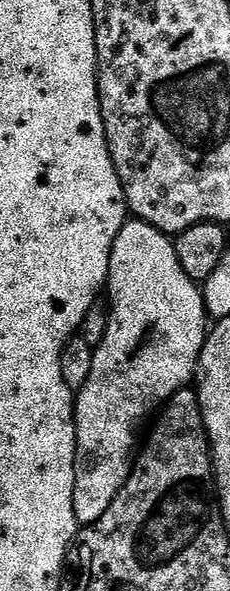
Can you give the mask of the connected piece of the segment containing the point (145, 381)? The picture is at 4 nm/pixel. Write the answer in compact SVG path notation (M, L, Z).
M130 219L115 238L109 263L107 296L108 292L113 299L109 325L105 328L101 345L98 343L93 353L91 374L75 396L77 460L72 479L73 509L81 526L91 525L103 518L107 506L111 506L129 477L131 457L135 452L133 439L137 436L141 419L149 411L152 413L158 406L164 405L180 388L194 383L197 359L201 356L207 335L205 298L198 281L192 280L183 266L179 266L179 254L175 254L173 240L142 220Z

